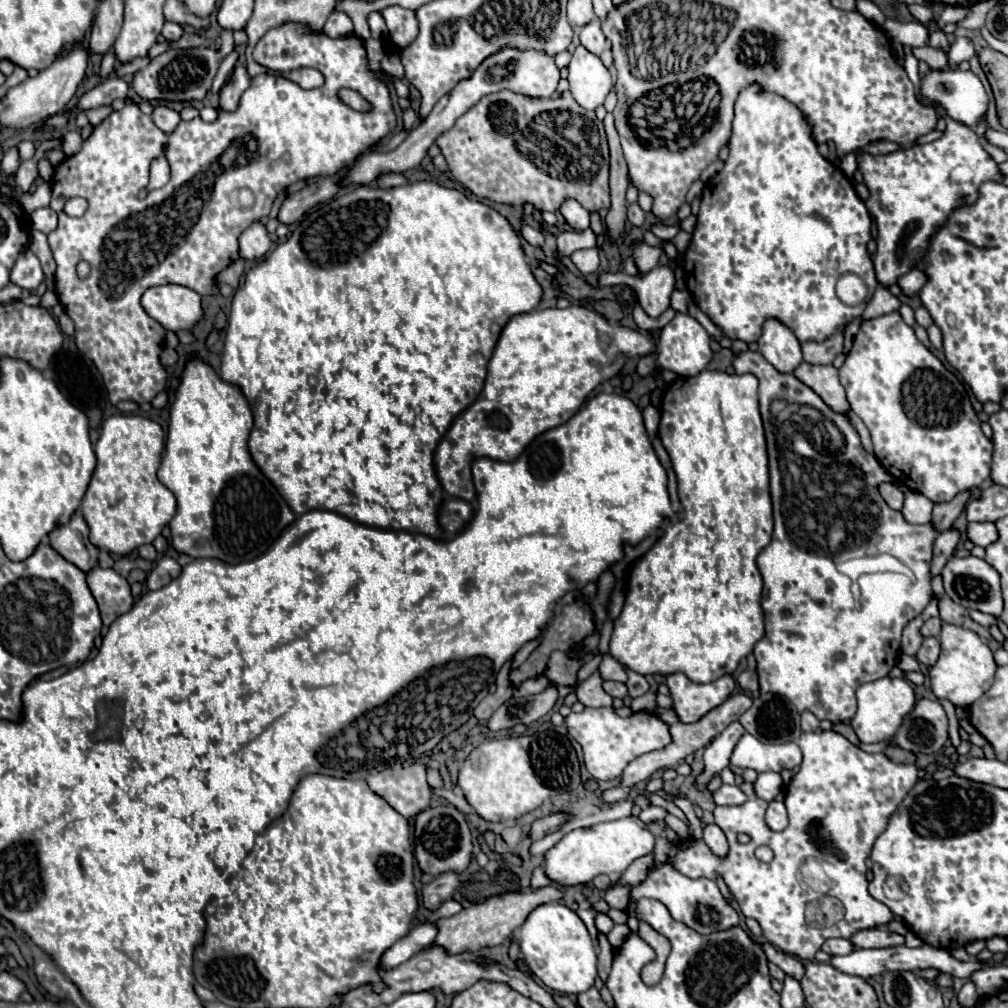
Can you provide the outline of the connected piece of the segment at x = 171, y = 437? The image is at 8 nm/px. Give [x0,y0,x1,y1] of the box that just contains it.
[158,361,296,565]

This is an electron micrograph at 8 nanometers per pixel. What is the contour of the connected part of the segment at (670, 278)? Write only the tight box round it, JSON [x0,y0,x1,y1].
[598,267,676,319]

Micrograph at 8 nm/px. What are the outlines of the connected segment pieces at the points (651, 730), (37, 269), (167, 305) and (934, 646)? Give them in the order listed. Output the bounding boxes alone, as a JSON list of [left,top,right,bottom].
[[566,707,672,781],[10,249,46,291],[142,285,204,331],[916,637,940,667]]

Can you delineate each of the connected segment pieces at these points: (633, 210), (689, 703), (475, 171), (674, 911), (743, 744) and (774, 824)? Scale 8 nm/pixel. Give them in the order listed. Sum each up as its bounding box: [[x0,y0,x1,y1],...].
[[628,203,644,225],[666,673,736,723],[436,91,610,211],[630,863,738,933],[730,733,802,771],[766,801,788,831]]

